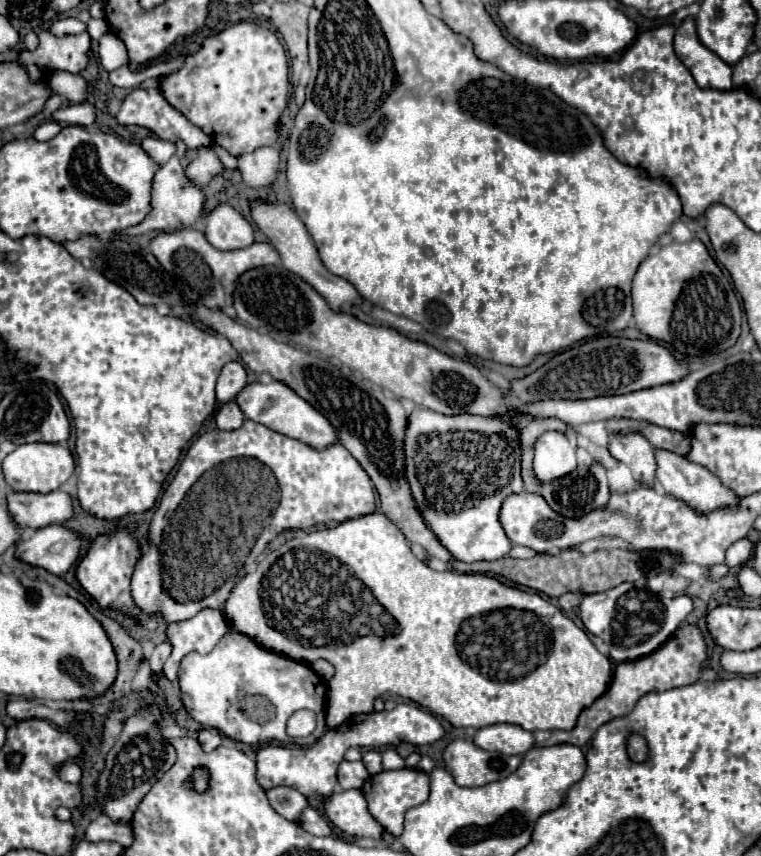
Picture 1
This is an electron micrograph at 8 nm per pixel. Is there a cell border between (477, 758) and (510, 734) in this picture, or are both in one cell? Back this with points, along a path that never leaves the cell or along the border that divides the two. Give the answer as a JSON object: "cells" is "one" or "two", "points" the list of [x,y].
{"cells":"two","points":[[472,740],[473,743],[477,745],[477,747],[480,747],[485,751],[504,753],[505,755],[523,756]]}

